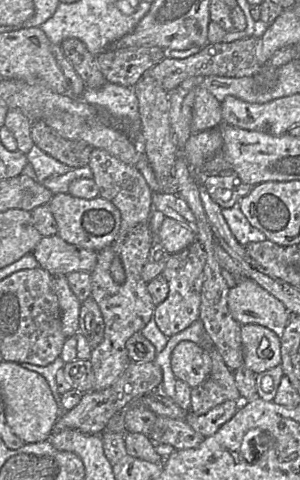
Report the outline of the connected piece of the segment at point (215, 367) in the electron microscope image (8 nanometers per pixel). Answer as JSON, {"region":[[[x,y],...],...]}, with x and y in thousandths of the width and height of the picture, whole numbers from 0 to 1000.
{"region":[[[707,710],[680,715],[677,727],[700,740],[707,765],[693,788],[637,813],[633,860],[650,865],[683,863],[750,835],[807,838],[780,777],[757,765]]]}

